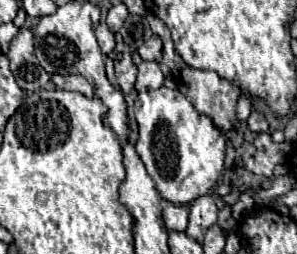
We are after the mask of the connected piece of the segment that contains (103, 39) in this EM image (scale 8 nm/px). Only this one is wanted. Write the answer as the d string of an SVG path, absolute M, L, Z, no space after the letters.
M104 21L96 29L96 37L98 37L98 45L100 45L102 53L110 55L114 51L114 33L108 29L108 25Z

